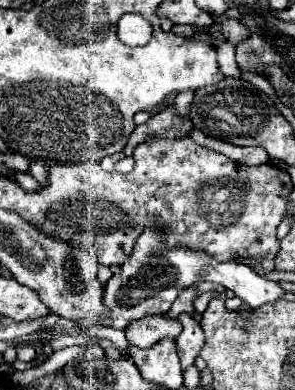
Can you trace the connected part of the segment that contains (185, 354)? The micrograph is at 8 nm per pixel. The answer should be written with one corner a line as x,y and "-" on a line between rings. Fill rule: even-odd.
182,313
178,319
184,329
176,339
176,347
182,361
182,371
186,371
190,365
194,365
194,359
200,355
200,349
204,347
204,331
200,323
192,319
192,315
188,313

